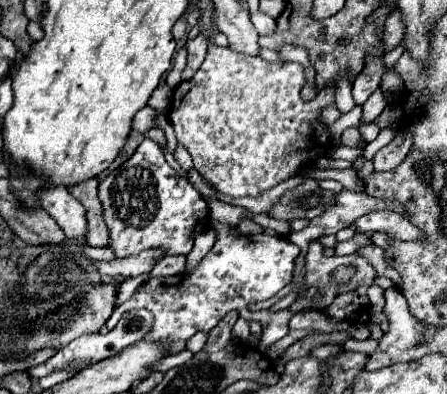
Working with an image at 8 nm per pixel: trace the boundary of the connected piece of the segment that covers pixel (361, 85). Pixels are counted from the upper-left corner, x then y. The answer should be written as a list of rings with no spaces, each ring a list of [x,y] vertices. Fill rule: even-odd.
[[[366,55],[366,71],[362,71],[362,75],[358,75],[358,79],[354,81],[354,87],[352,87],[356,105],[364,105],[364,101],[380,87],[380,81],[382,81],[382,57],[370,59]]]

